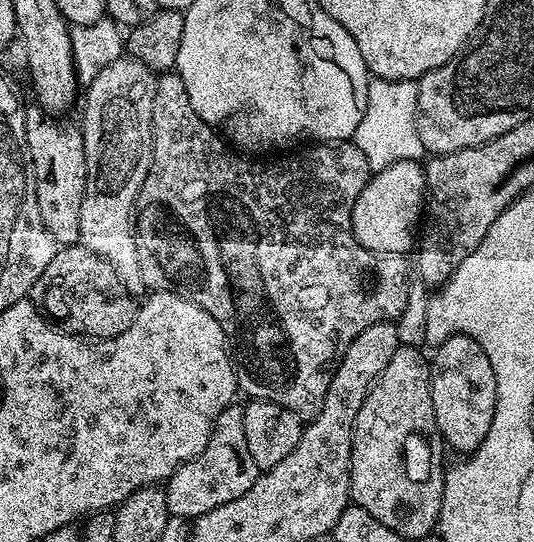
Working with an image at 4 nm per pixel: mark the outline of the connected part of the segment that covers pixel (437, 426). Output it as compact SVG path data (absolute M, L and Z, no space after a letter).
M454 334L452 338L447 338L437 347L434 354L431 368L434 429L438 431L448 447L451 445L455 450L470 452L483 443L489 432L489 424L493 424L493 412L497 404L497 380L493 376L493 364L489 364L489 356L481 352L481 344L477 344L477 340L464 334Z

